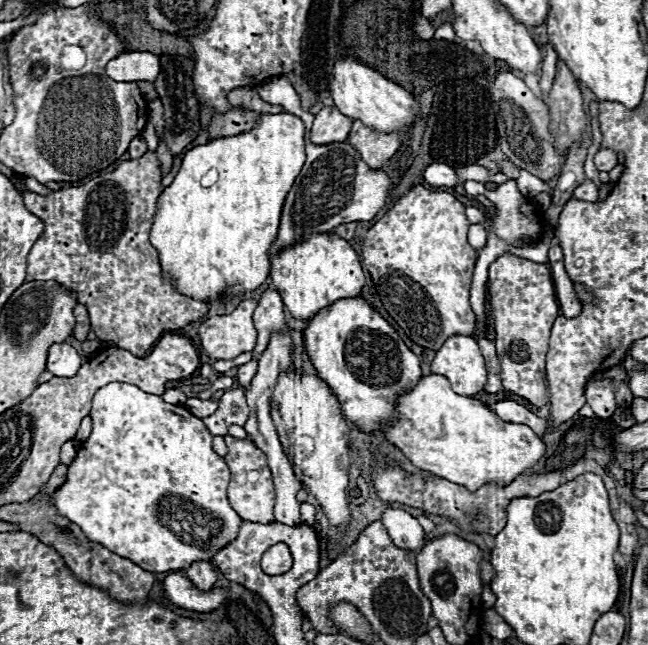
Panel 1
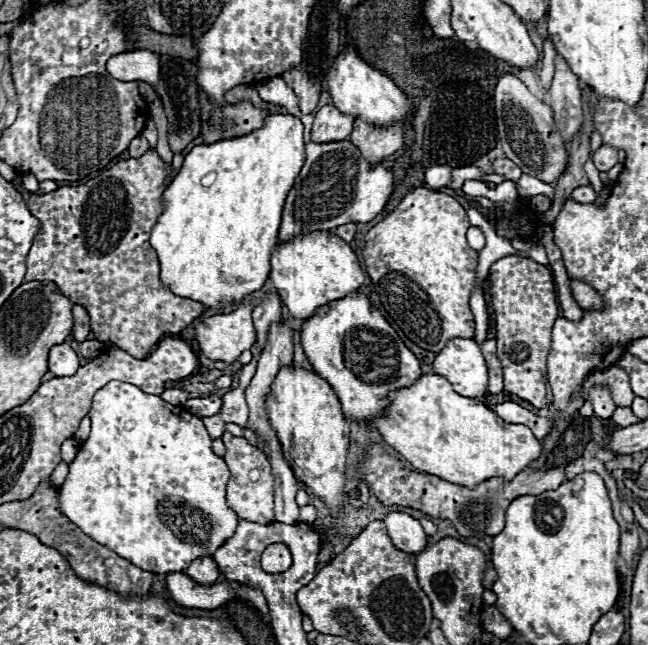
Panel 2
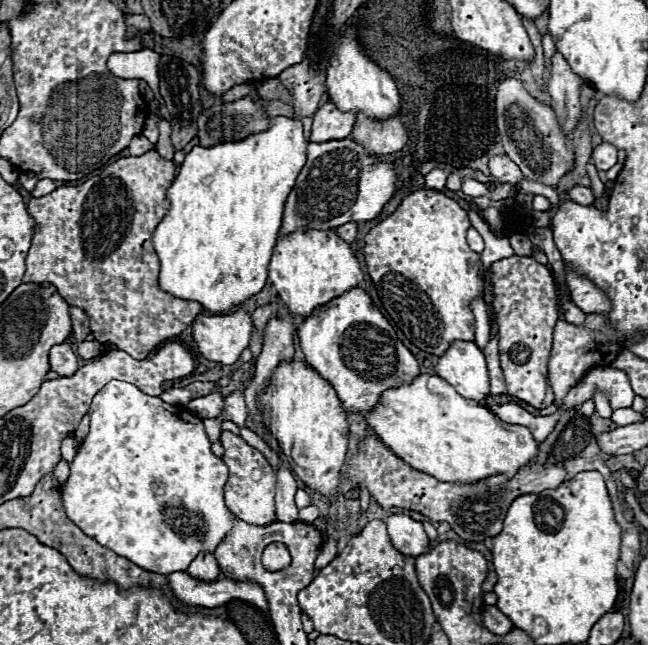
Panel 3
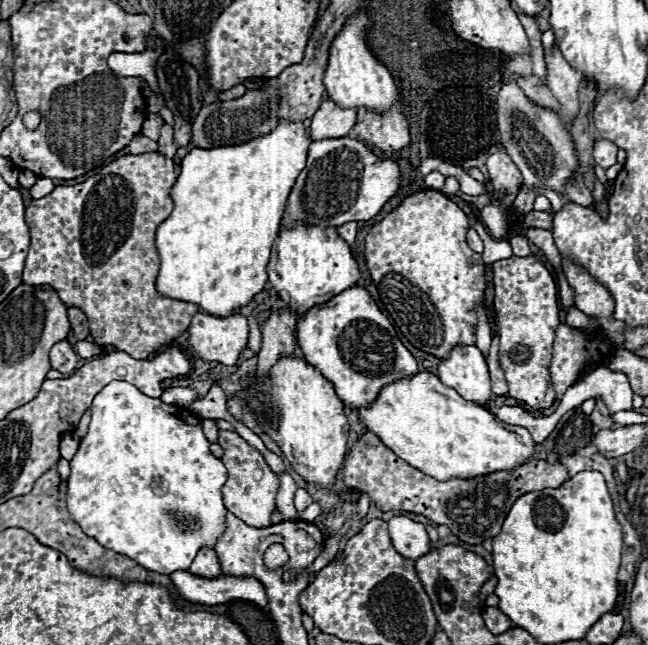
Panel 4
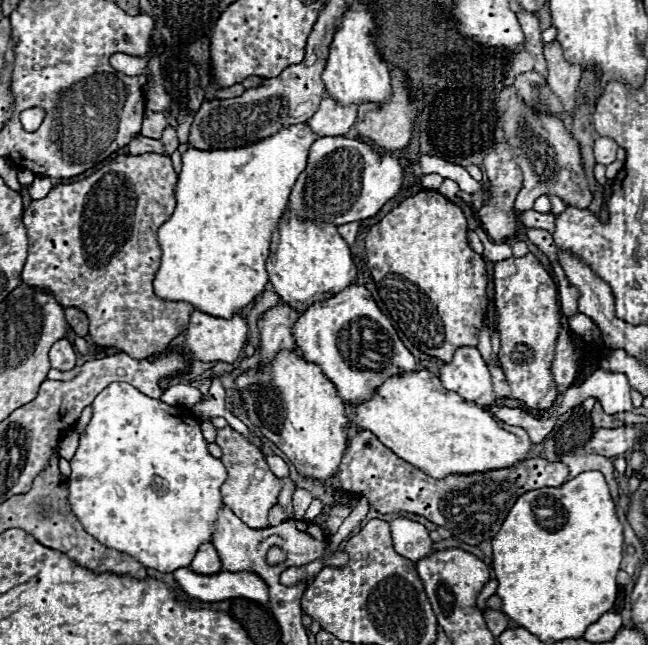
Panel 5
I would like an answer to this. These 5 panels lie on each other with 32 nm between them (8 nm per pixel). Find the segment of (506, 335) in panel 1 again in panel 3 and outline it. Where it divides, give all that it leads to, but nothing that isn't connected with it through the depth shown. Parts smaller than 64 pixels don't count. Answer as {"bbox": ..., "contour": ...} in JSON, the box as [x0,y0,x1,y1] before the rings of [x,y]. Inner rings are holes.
{"bbox":[492,256,558,408],"contour":[[[510,256],[492,264],[494,314],[498,328],[500,364],[504,370],[508,394],[544,408],[548,388],[548,360],[552,350],[552,332],[558,322],[558,288],[550,270],[532,256]]]}

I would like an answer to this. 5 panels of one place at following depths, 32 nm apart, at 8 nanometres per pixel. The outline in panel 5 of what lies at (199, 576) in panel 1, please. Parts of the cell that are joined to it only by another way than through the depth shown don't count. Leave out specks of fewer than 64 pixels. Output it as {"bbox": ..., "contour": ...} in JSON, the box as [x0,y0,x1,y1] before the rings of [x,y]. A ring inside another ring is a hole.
{"bbox":[190,542,222,574],"contour":[[[206,542],[206,544],[202,544],[198,548],[198,552],[196,552],[190,568],[194,572],[200,572],[200,574],[216,574],[222,568],[222,560],[220,560],[216,548],[210,542]]]}

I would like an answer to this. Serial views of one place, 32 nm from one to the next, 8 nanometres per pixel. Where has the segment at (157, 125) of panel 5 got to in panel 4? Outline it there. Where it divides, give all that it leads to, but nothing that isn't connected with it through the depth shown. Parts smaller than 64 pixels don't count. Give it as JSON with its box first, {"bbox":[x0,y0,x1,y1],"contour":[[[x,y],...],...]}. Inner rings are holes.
{"bbox":[142,112,164,140],"contour":[[[148,112],[146,114],[146,120],[144,120],[144,124],[142,124],[142,136],[146,136],[146,138],[150,138],[150,140],[158,140],[160,138],[160,128],[162,128],[162,124],[164,124],[164,118],[160,116],[160,114],[156,114],[156,112]]]}

